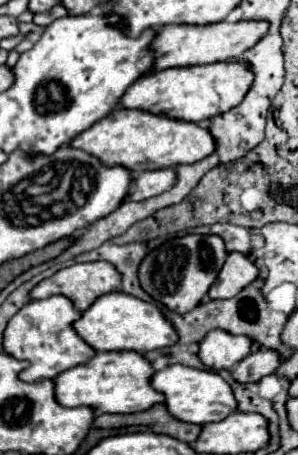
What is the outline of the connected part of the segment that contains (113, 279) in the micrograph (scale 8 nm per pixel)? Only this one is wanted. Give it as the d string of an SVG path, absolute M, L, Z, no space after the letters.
M86 262L86 264L74 264L74 266L68 266L68 268L62 268L58 270L54 276L42 280L34 290L32 290L32 298L38 300L38 298L48 298L48 296L54 296L54 294L62 294L62 296L68 296L74 306L84 312L88 310L100 296L104 294L110 294L110 292L116 292L122 284L122 276L120 272L116 272L116 266L110 264L110 262Z

